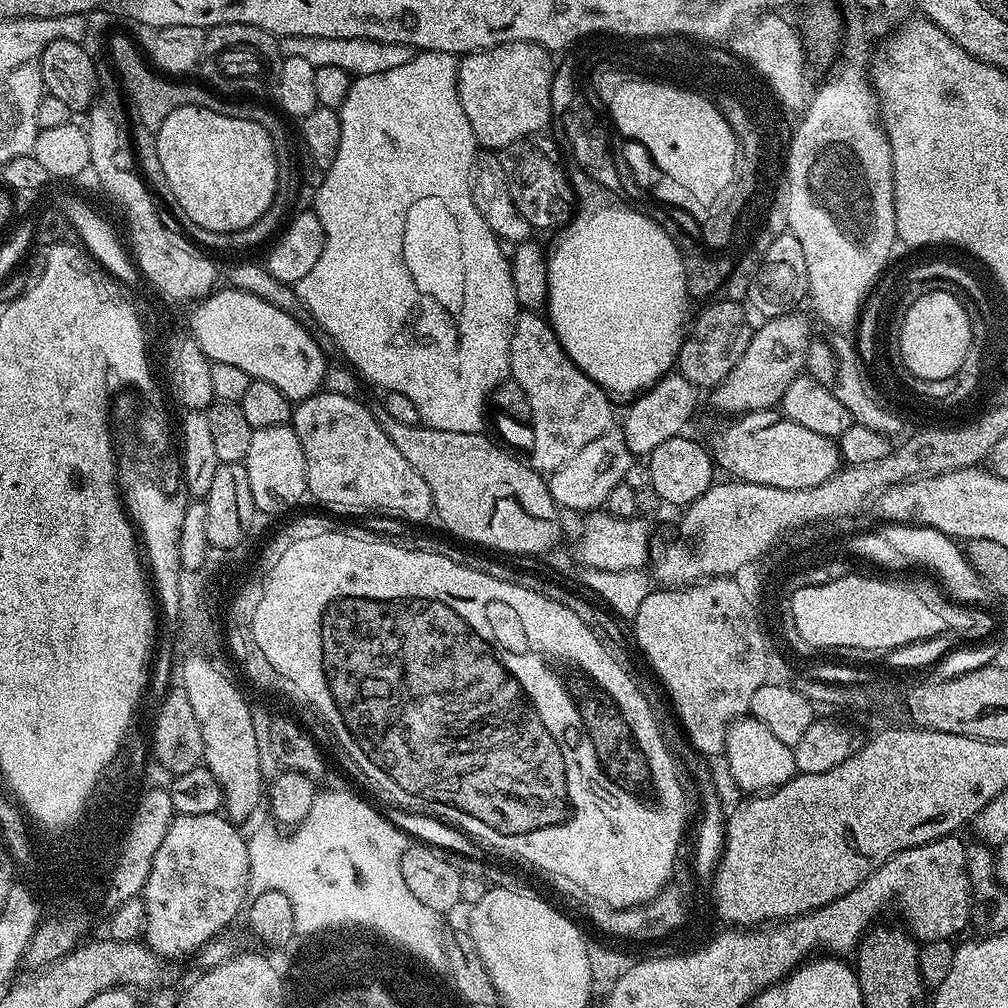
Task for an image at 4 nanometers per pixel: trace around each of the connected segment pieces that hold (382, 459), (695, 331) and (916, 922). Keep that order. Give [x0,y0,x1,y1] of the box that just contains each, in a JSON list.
[[290,390,434,523],[678,298,753,390],[787,834,974,957]]

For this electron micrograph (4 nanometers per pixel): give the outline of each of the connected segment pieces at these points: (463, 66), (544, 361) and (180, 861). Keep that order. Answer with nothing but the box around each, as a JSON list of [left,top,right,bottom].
[[456,42,554,150],[508,310,612,474],[143,814,248,962]]

